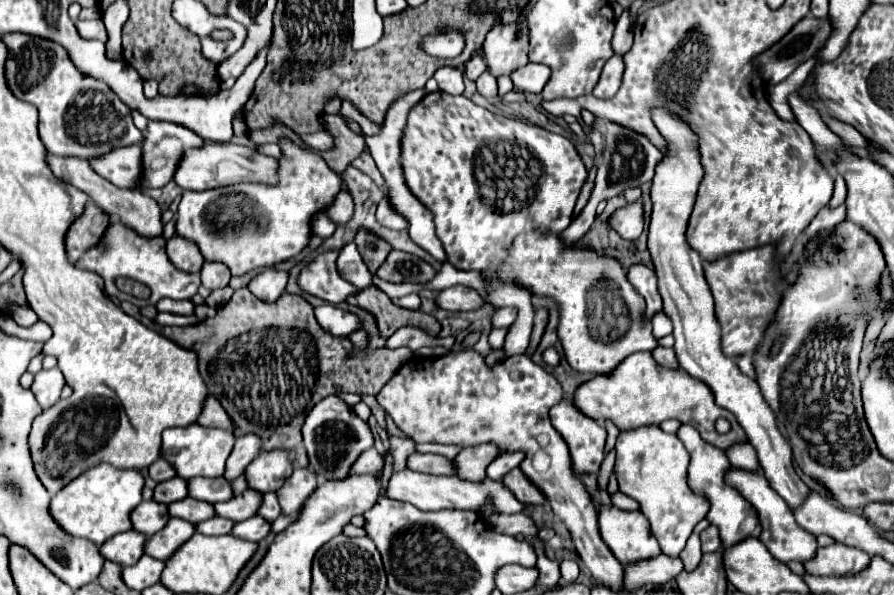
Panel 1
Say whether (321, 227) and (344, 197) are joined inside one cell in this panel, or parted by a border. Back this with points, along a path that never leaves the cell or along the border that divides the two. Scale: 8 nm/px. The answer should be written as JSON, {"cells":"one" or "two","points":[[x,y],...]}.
{"cells":"two","points":[[325,213],[326,216],[328,216],[328,218],[330,218],[330,220],[332,220],[332,222],[335,222],[337,225]]}

